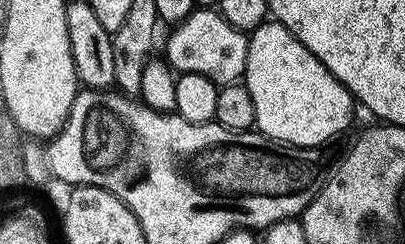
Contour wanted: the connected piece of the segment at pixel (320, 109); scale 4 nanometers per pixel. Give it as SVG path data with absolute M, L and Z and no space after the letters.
M277 21L261 23L248 35L248 57L244 82L252 93L252 105L256 105L256 127L263 135L278 143L291 143L293 147L317 147L334 139L350 123L356 100L343 83L291 33Z

